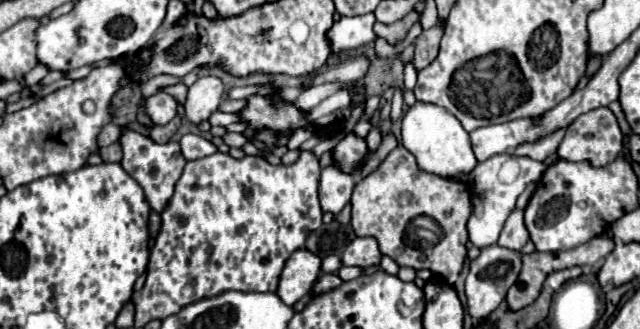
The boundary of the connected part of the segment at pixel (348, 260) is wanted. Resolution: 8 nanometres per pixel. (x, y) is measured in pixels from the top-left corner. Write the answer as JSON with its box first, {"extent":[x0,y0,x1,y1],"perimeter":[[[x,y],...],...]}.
{"extent":[342,237,382,269],"perimeter":[[[356,237],[342,253],[342,263],[348,267],[368,269],[378,265],[380,259],[382,259],[382,253],[378,249],[376,239],[372,237]]]}

